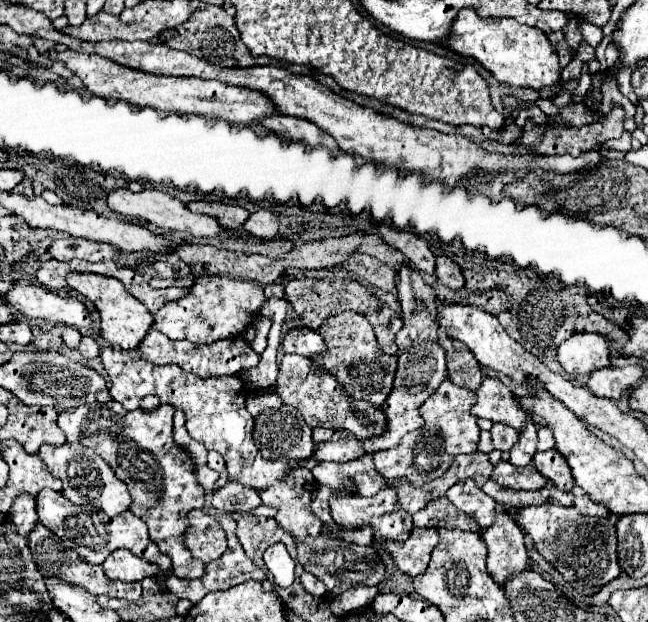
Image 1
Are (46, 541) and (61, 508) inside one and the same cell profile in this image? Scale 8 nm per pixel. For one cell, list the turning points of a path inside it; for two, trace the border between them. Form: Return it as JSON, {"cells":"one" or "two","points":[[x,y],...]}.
{"cells":"two","points":[[39,523],[54,532],[62,540],[65,547],[76,549],[79,555],[84,560],[89,561],[90,564],[102,565]]}

